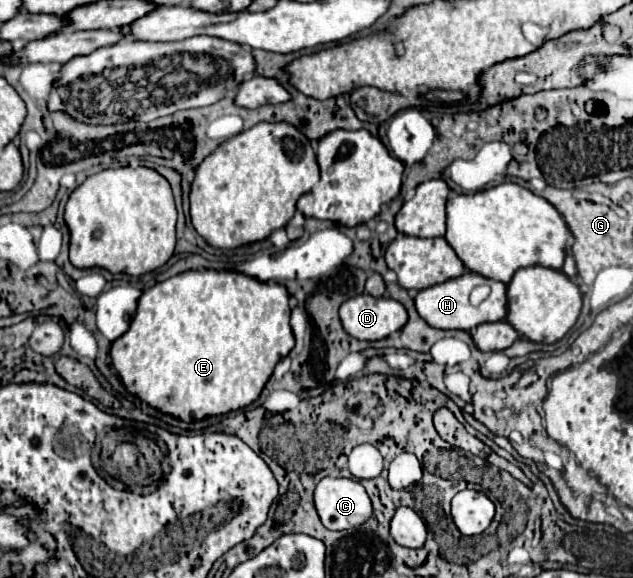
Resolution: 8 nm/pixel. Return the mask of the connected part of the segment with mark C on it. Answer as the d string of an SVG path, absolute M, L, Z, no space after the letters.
M323 478L315 490L315 508L327 530L357 528L373 512L365 488L349 478Z

